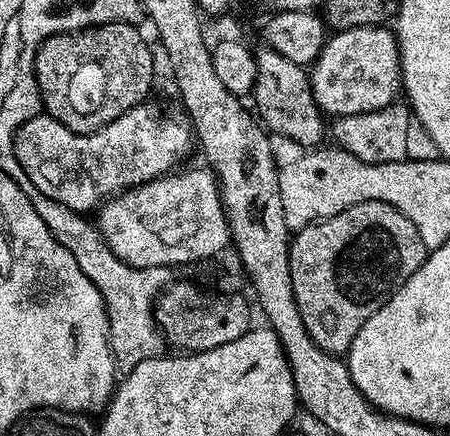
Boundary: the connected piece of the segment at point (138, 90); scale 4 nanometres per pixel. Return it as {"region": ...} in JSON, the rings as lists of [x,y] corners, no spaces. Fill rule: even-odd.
{"region":[[[108,22],[102,26],[89,26],[86,30],[72,30],[70,34],[56,34],[41,43],[33,61],[33,71],[44,113],[71,128],[71,132],[93,134],[133,106],[142,105],[153,86],[153,54],[137,28],[127,22]]]}

